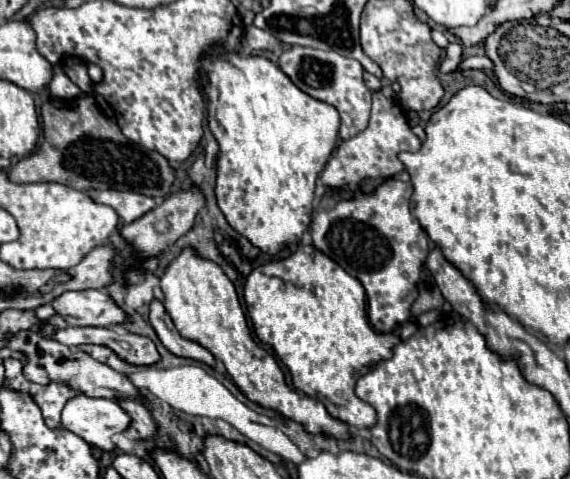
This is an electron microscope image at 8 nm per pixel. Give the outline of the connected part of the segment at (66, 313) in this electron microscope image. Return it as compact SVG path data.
M107 290L65 292L53 300L53 308L71 326L113 328L117 324L129 322L127 312L117 306L117 302L107 294Z

